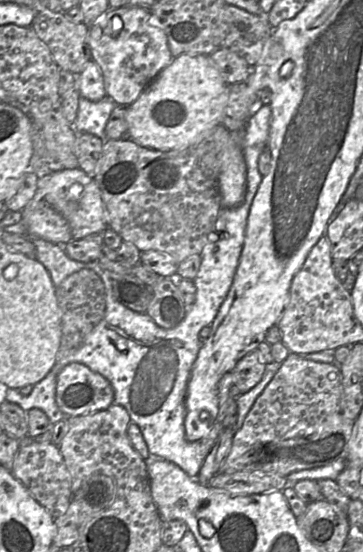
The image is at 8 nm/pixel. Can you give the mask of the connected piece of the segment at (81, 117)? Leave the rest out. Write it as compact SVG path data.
M80 96L73 128L77 133L89 133L105 138L105 127L116 104L109 97L100 101L90 101Z

